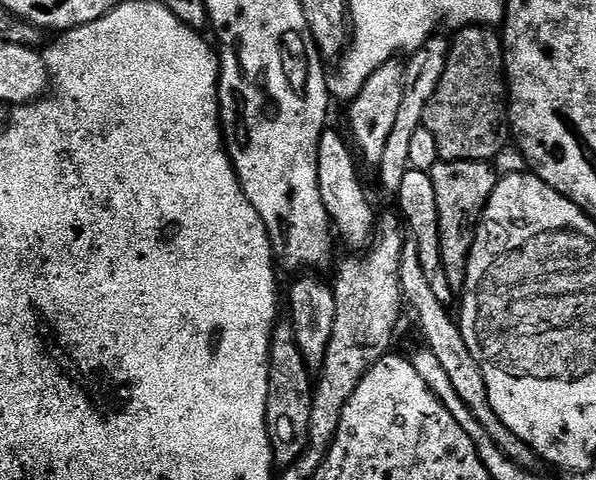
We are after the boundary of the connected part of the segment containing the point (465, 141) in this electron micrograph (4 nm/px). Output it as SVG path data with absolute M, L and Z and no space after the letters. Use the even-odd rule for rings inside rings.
M466 25L463 26L463 31L459 33L454 39L454 44L449 44L448 58L446 60L446 67L442 71L440 81L436 85L436 93L432 93L432 101L428 101L428 109L424 113L422 122L424 124L424 131L430 134L430 139L434 142L434 147L438 150L437 158L442 161L449 161L452 159L477 159L479 161L493 160L493 155L497 153L498 146L502 143L502 123L504 127L504 116L508 111L508 84L506 82L505 70L506 60L504 58L504 44L500 38L497 30L483 27L481 25Z

